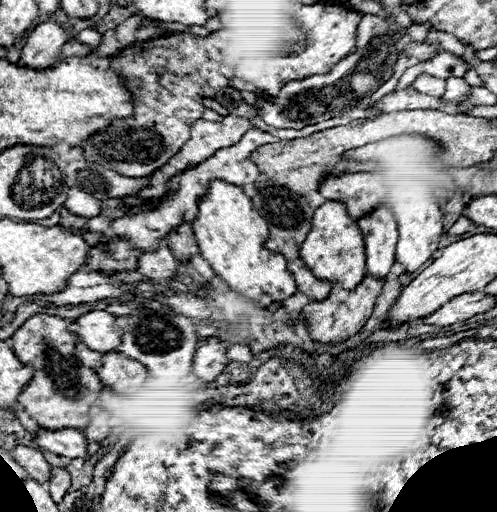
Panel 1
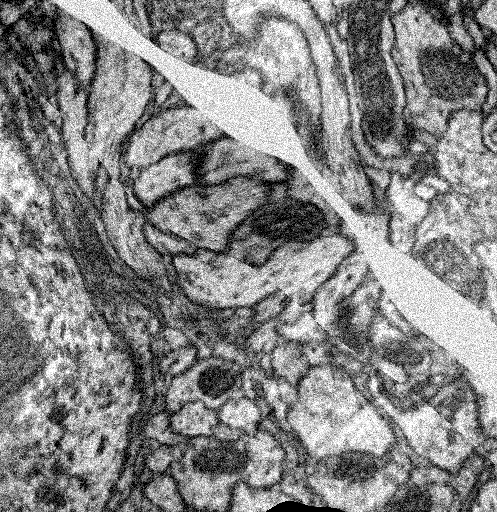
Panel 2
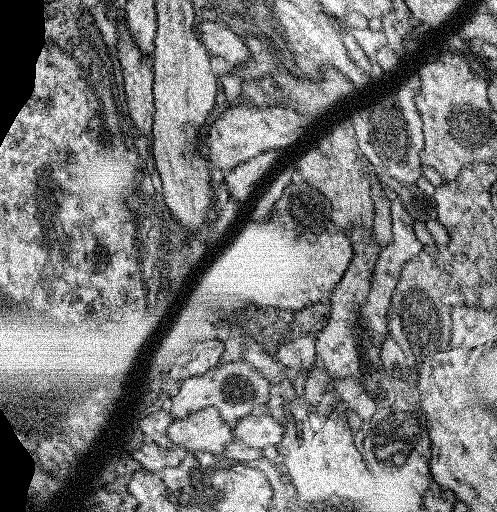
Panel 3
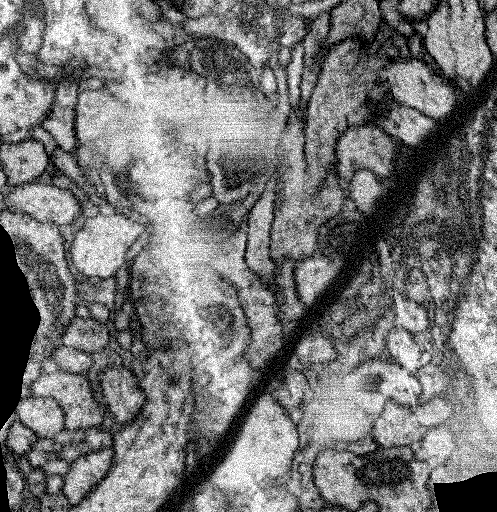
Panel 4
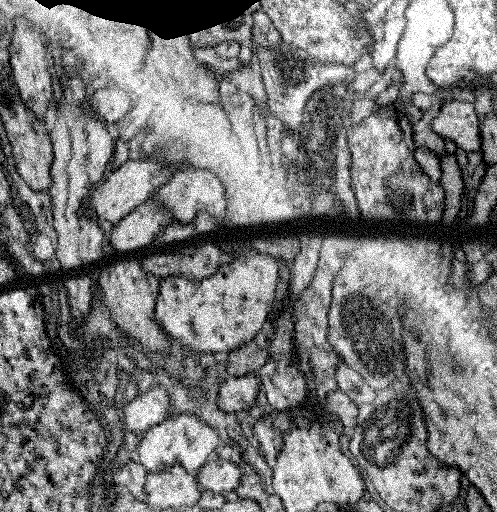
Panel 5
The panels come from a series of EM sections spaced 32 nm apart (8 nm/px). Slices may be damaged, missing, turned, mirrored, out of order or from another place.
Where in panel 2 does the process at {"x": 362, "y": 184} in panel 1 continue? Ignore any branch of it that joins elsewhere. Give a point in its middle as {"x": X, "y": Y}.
{"x": 236, "y": 157}

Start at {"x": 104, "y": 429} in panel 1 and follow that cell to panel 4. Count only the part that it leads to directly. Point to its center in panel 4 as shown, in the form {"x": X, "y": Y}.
{"x": 431, "y": 415}

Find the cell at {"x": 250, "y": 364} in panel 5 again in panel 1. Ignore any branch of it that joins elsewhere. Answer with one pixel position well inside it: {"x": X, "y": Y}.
{"x": 183, "y": 244}

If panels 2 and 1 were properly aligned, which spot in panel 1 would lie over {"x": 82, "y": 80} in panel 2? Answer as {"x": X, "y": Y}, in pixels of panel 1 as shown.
{"x": 495, "y": 288}

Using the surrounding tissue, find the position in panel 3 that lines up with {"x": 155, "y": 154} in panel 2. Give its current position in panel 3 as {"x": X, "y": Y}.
{"x": 251, "y": 149}

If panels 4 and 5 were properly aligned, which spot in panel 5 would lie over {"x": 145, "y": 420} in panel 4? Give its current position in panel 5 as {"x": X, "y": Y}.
{"x": 453, "y": 367}

